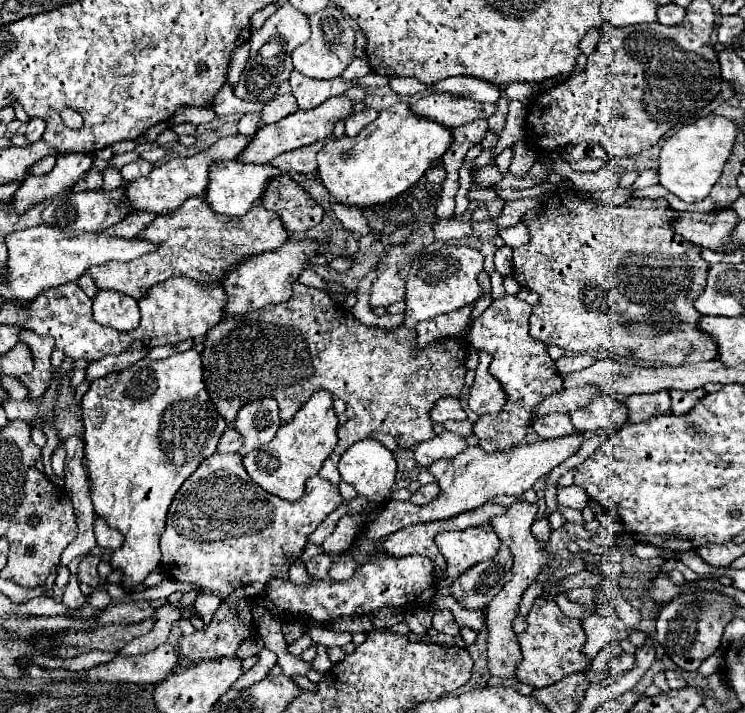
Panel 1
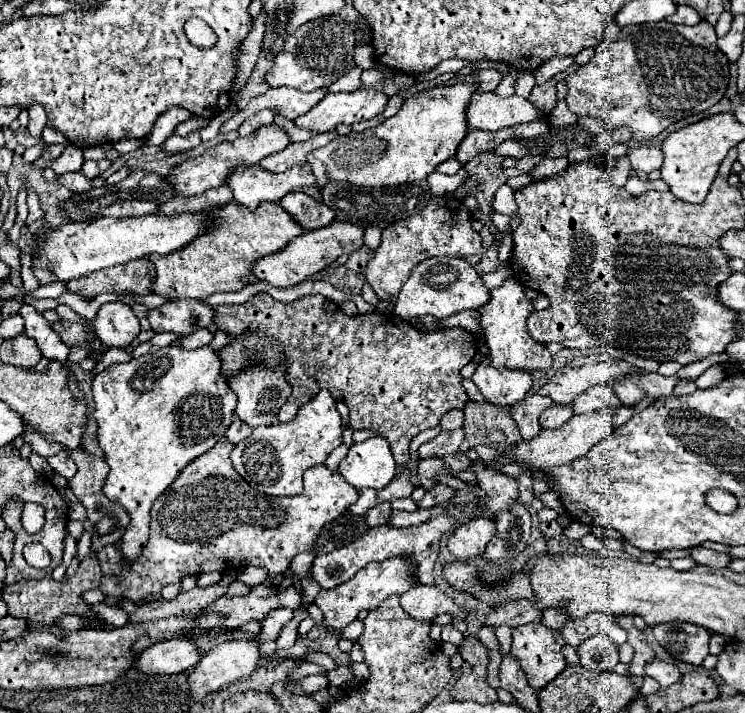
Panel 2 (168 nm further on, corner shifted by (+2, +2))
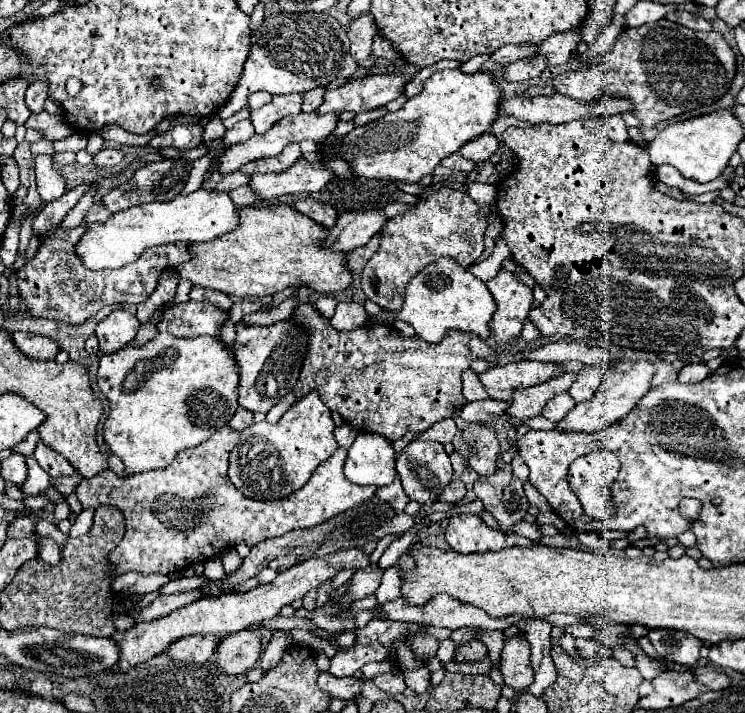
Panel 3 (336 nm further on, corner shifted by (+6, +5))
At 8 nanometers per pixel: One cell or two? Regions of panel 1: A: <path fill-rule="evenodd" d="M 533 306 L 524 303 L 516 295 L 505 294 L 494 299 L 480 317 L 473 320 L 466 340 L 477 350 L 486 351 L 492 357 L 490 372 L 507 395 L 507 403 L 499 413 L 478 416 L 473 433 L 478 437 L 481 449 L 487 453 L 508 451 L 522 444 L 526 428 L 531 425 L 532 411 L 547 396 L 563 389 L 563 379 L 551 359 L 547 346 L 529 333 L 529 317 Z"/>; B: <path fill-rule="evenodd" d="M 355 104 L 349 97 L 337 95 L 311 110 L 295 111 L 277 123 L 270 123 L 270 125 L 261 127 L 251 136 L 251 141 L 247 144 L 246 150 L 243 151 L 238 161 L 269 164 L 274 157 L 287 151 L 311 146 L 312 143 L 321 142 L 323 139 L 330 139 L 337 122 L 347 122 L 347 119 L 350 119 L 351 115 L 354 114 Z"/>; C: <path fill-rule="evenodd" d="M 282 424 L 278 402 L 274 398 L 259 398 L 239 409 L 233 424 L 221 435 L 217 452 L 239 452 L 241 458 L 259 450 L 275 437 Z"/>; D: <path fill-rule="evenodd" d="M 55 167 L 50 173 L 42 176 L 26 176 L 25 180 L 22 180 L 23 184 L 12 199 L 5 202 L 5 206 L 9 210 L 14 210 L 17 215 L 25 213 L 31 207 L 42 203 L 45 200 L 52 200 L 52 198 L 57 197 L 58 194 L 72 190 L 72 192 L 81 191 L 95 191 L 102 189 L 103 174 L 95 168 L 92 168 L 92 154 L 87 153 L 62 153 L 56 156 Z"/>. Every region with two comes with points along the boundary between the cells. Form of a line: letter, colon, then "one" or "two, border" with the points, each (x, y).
A: one
B: one
C: two, border (230, 425), (242, 437), (239, 451)
D: two, border (92, 168), (81, 177), (71, 188)

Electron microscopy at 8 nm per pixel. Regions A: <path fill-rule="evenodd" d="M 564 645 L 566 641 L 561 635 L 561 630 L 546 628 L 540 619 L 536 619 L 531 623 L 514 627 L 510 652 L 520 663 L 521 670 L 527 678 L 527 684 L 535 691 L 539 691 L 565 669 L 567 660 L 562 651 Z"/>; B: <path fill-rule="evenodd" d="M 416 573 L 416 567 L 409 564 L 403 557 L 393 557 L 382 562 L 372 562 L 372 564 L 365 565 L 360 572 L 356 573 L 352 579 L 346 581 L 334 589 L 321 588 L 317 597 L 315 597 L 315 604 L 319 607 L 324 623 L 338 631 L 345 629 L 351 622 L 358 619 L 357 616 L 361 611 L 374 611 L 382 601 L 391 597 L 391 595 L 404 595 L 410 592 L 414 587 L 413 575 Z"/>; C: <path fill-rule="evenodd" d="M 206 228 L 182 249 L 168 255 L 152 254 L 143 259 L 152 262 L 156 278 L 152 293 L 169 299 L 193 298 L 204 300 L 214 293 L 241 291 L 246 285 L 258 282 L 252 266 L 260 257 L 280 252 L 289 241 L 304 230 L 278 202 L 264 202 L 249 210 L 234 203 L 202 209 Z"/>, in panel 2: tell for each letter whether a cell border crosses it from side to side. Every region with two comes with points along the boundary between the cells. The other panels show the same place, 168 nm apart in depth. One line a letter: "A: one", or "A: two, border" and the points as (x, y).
A: one
B: one
C: one

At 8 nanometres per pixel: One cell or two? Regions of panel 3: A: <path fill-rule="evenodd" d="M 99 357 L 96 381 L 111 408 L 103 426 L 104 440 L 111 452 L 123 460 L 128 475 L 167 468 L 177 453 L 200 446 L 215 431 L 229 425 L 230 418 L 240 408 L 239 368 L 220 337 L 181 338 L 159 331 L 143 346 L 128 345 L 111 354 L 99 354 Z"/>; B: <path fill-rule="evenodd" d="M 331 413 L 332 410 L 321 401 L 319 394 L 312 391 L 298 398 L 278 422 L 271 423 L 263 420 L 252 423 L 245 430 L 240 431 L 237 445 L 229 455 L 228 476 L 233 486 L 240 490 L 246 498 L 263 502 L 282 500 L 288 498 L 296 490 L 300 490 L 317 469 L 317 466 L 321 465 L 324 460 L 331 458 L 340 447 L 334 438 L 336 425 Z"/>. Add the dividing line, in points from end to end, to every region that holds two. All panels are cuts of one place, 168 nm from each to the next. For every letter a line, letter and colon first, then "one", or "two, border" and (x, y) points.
A: one
B: one

